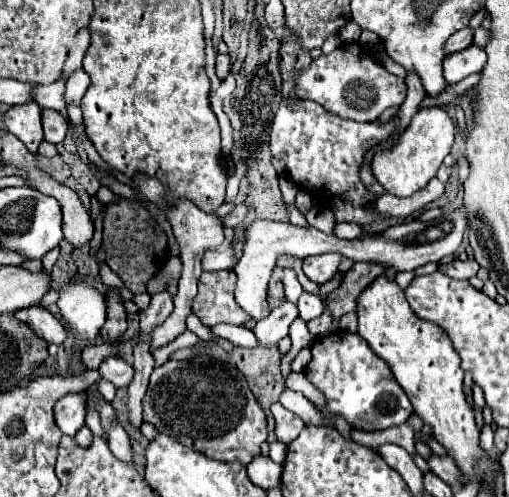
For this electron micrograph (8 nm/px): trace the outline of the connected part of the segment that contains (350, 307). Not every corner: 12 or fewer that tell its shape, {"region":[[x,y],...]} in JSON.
{"region":[[354,263],[330,293],[332,317],[356,311],[360,293],[382,273],[380,265]]}

